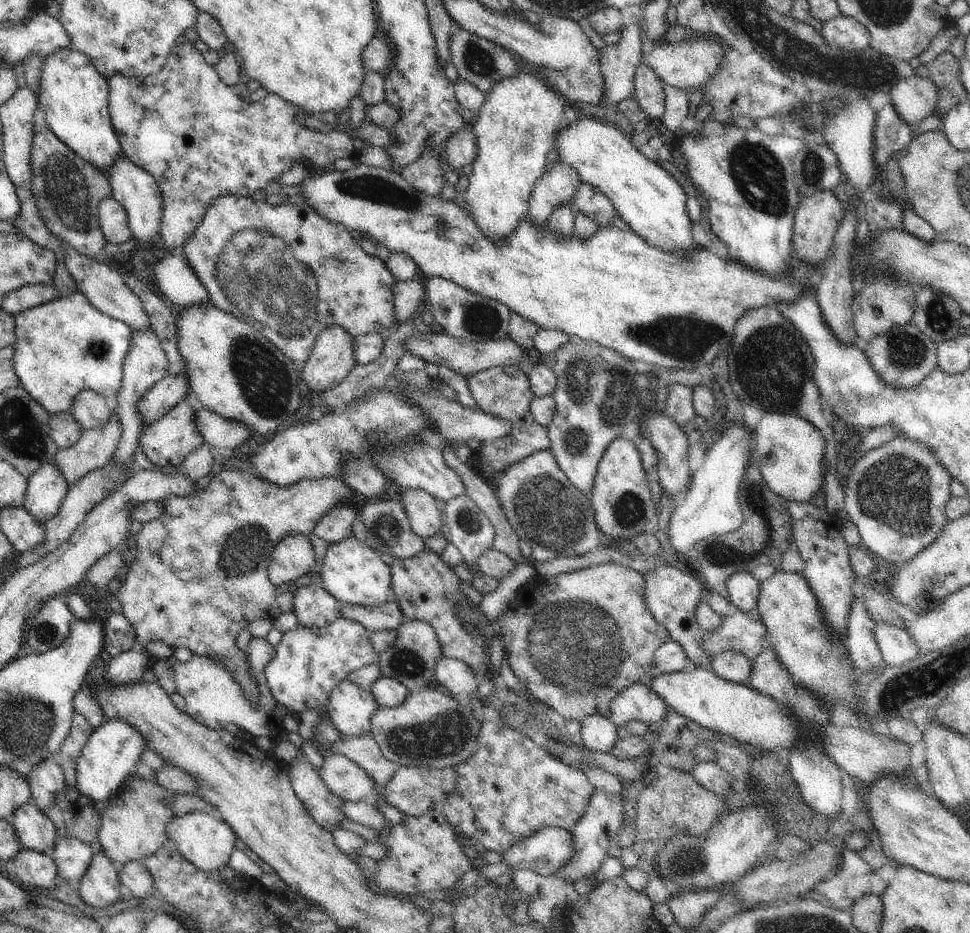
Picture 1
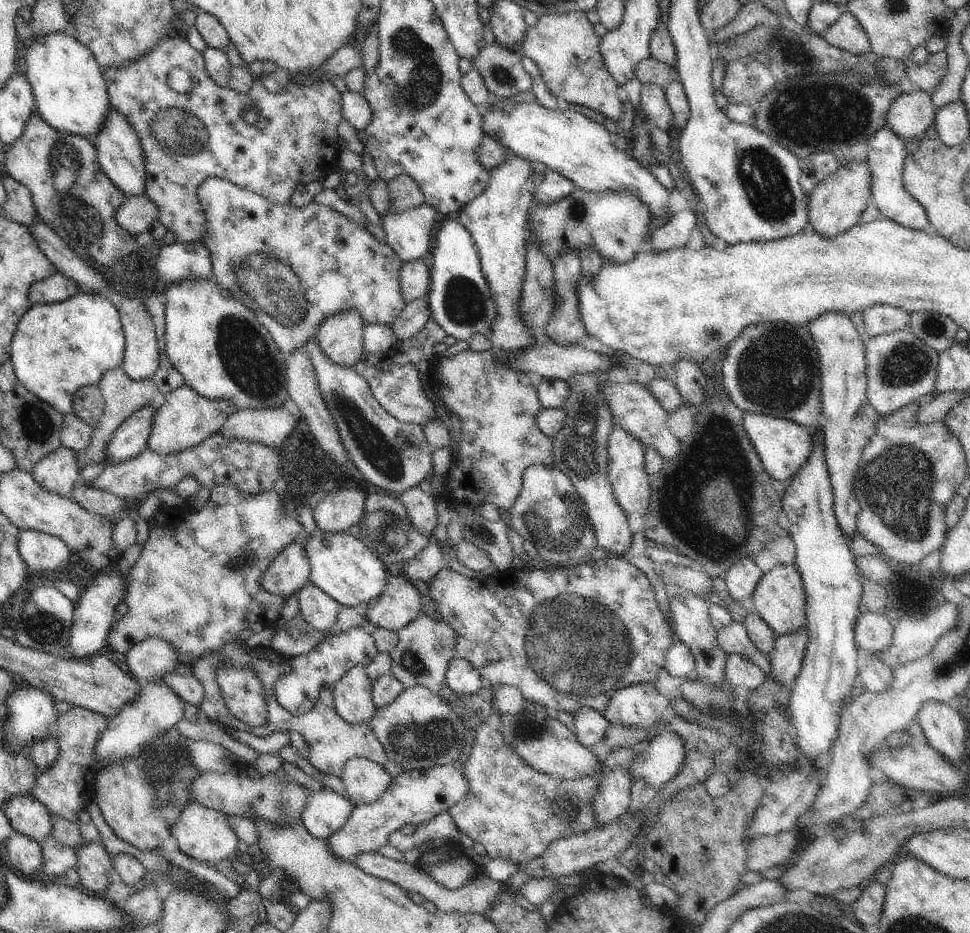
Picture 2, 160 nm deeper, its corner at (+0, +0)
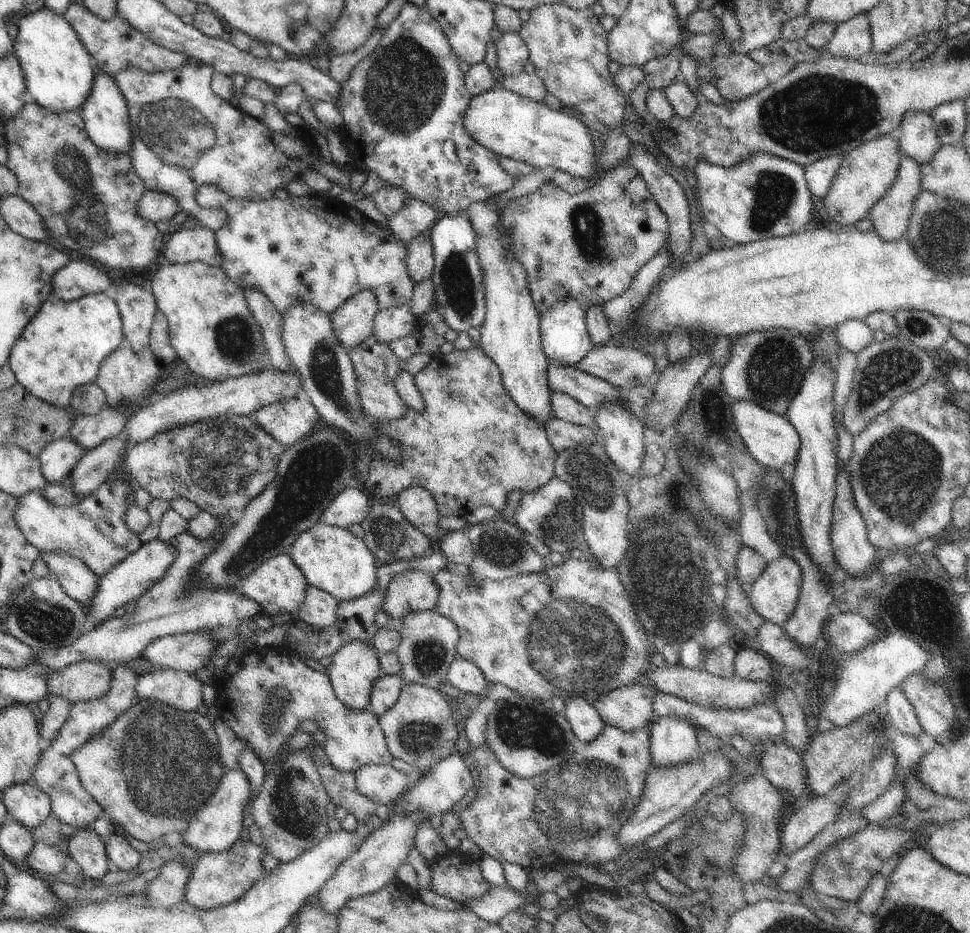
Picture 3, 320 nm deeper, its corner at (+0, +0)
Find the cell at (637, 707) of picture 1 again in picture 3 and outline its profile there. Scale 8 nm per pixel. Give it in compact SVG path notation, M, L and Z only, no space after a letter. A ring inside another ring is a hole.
M636 680L600 695L593 707L607 724L623 731L637 731L650 728L656 719L653 700L656 690Z

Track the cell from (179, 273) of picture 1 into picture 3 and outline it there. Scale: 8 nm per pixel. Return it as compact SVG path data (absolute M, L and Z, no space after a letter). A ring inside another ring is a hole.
M200 226L194 229L180 228L168 236L162 253L172 264L202 261L220 267L223 261L215 232L211 228Z

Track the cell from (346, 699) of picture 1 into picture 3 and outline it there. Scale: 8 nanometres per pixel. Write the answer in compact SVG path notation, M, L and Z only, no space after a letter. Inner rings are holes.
M362 639L347 642L333 656L332 662L327 668L327 675L330 677L335 695L349 709L361 711L370 704L372 687L381 674L379 658L380 655L372 644Z

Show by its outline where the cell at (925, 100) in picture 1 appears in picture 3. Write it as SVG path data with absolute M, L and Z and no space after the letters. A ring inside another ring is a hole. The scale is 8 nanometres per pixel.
M908 111L897 131L902 154L914 158L921 165L931 163L943 145L937 130L932 114Z

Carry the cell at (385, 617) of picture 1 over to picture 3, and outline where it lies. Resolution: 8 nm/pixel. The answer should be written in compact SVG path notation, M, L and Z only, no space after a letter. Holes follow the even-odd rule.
M406 571L392 577L382 610L396 619L398 624L400 620L411 612L433 609L436 606L438 597L439 586L437 585L434 574L431 575L422 571Z

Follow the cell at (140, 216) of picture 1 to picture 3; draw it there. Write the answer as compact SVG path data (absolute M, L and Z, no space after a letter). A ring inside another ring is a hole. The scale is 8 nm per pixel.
M96 68L94 72L90 94L80 110L86 132L99 149L130 155L132 134L126 99L110 73Z

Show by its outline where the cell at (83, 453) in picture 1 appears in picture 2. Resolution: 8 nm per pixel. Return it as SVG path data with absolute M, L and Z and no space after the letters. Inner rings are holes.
M121 366L107 370L100 379L99 387L105 398L105 409L94 425L91 443L83 450L86 453L86 464L98 464L98 462L104 461L106 445L117 428L141 408L150 407L156 392L159 391L153 379L132 380Z

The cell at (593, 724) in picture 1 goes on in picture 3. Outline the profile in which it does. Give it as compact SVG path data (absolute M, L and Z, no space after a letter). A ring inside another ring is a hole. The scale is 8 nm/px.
M570 697L565 701L565 717L571 726L571 731L582 742L592 742L607 725L598 711L582 697Z

